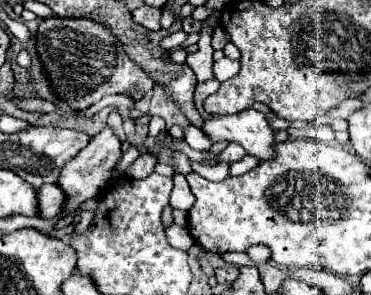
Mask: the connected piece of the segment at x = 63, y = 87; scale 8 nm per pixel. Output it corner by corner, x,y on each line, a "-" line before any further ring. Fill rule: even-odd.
43,19
37,31
37,51
49,71
53,87
59,91
59,99
67,101
73,109
87,109
105,95
127,91
145,95
155,85
145,71
127,57
121,43
107,33
101,23
91,19

